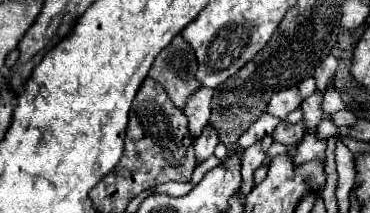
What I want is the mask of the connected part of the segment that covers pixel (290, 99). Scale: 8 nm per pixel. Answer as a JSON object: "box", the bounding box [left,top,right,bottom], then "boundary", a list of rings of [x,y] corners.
{"box":[266,87,302,119],"boundary":[[[298,87],[284,89],[270,99],[266,113],[270,113],[272,117],[278,117],[278,119],[286,119],[286,115],[292,113],[294,109],[298,109],[300,103],[302,103],[302,97],[298,93]]]}

